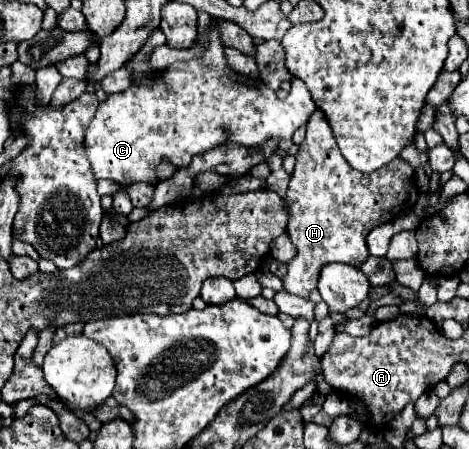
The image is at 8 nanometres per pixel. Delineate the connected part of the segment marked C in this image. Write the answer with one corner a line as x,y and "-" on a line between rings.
212,21
204,33
198,33
194,45
204,41
202,55
190,61
172,63
168,69
156,73
148,83
130,85
122,93
110,93
104,101
98,103
96,115
92,117
86,135
84,135
84,153
92,165
92,175
96,179
110,179
118,185
132,183
148,183
156,185
156,167
160,163
170,163
176,169
184,169
190,165
192,157
214,147
222,147
228,143
244,145
248,149
260,147
268,139
292,139
294,131
308,121
316,105
312,103
310,91
305,83
293,77
291,89
286,99
278,99
276,91
272,91
262,79
252,79
242,73
236,73
226,59
226,47
220,39
218,23

